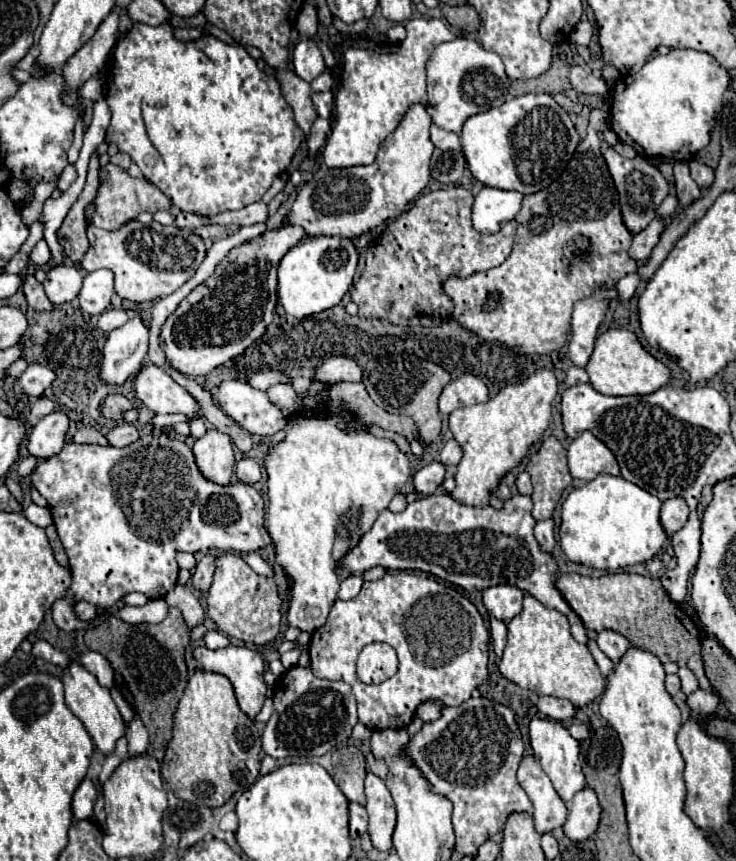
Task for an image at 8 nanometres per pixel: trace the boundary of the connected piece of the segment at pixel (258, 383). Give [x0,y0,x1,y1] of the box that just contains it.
[251,371,293,391]

